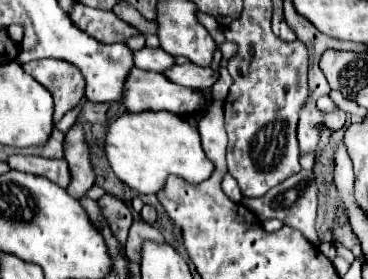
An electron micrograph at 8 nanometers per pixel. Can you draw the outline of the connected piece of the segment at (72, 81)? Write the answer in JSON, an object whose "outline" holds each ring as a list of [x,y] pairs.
{"outline":[[[45,58],[25,64],[23,70],[51,92],[55,100],[55,124],[65,116],[65,112],[75,108],[85,94],[85,78],[81,70],[77,70],[77,66],[73,66],[71,62]]]}

